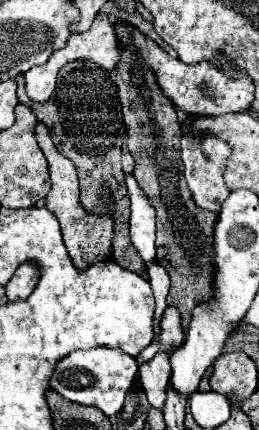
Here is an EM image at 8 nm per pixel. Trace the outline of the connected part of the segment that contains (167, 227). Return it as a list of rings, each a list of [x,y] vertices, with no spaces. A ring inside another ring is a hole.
[[[120,19],[116,25],[116,39],[120,59],[116,65],[116,87],[122,103],[122,115],[128,129],[128,151],[132,153],[136,167],[132,175],[144,189],[146,197],[158,213],[158,231],[156,231],[156,263],[162,265],[170,279],[168,305],[174,305],[182,315],[182,325],[188,329],[192,309],[208,301],[212,295],[212,277],[214,277],[214,223],[216,213],[196,207],[188,185],[184,183],[184,165],[180,163],[180,135],[182,127],[176,117],[174,103],[160,91],[156,75],[150,67],[142,65],[136,43],[132,43],[132,23]]]

